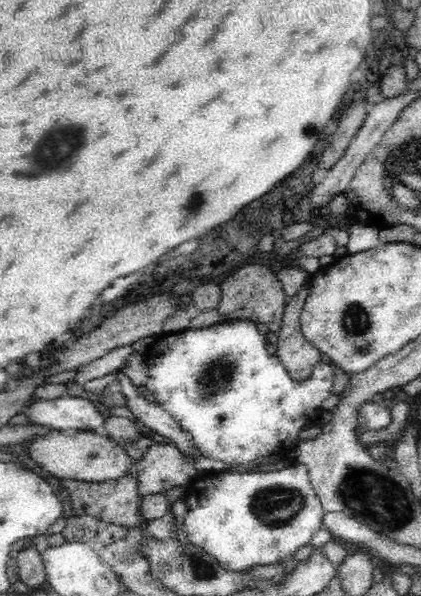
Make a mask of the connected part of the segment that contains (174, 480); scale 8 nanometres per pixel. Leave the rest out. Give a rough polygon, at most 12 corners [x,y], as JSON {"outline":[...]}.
{"outline":[[175,444],[135,464],[139,496],[191,486],[201,474]]}

